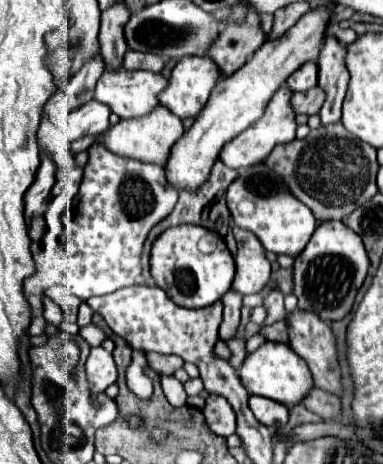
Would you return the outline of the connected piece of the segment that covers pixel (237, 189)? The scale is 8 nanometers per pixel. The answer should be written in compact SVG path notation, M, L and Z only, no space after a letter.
M266 162L238 170L238 178L226 192L226 204L236 226L252 232L262 246L274 254L298 256L316 228L316 218L310 208L292 196L286 182L282 182L282 176L274 174Z

